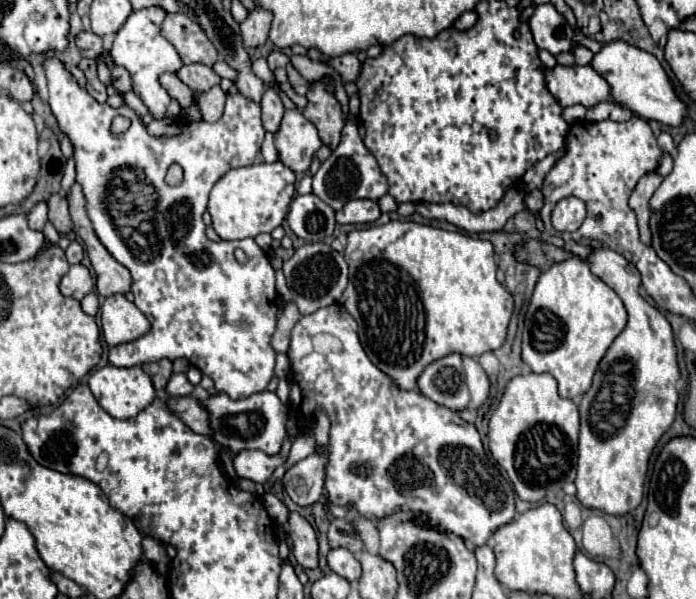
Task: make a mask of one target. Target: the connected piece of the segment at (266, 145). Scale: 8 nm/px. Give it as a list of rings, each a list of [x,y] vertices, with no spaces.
[[[266,133],[266,139],[262,143],[262,155],[264,155],[264,161],[266,163],[274,163],[276,161],[276,155],[278,155],[278,149],[274,145],[274,135],[272,133]]]

